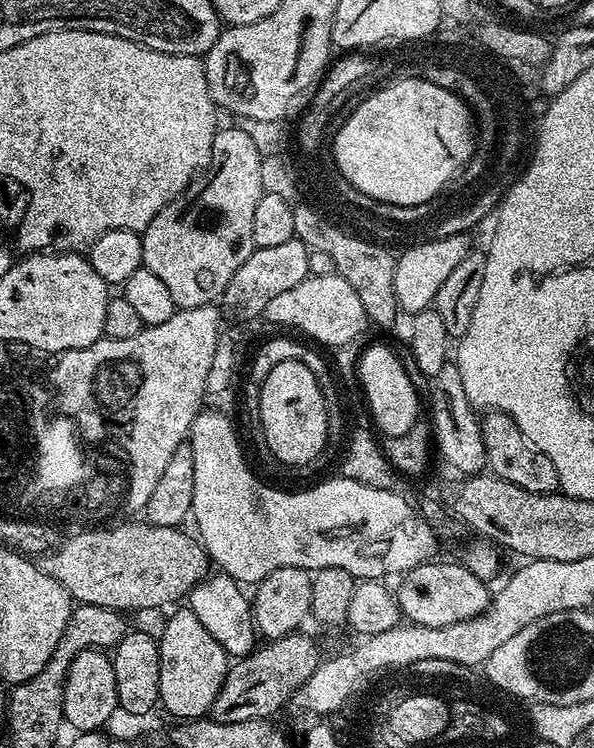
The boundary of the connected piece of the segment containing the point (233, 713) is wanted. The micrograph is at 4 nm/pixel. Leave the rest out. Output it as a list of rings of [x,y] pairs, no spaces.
[[[297,630],[277,640],[269,640],[263,646],[257,647],[247,656],[239,657],[229,667],[222,682],[222,690],[218,690],[218,698],[214,698],[212,703],[211,720],[216,723],[234,723],[272,718],[287,700],[289,703],[295,697],[296,691],[322,663],[319,646],[304,630]]]

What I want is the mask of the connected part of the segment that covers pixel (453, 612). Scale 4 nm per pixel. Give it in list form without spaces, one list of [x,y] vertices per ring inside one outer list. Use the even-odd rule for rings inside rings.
[[[460,562],[436,563],[419,564],[403,577],[404,585],[401,586],[400,592],[395,593],[403,619],[422,626],[441,628],[482,615],[488,609],[490,591],[488,592],[487,586],[472,573],[475,571]]]

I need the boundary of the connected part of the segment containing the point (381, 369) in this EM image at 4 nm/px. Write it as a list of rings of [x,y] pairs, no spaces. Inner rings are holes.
[[[372,342],[364,348],[359,357],[358,379],[371,423],[377,429],[380,427],[385,437],[406,434],[421,419],[420,396],[403,362],[386,345]]]

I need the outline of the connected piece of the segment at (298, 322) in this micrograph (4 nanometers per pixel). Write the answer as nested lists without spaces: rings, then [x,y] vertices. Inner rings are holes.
[[[339,274],[331,276],[310,276],[308,275],[298,286],[291,290],[285,290],[278,294],[267,304],[263,314],[265,321],[272,324],[281,324],[281,329],[297,328],[301,337],[315,342],[317,345],[329,344],[332,348],[343,349],[350,342],[353,333],[360,328],[362,318],[365,316],[362,298]],[[312,339],[312,340],[311,340]],[[320,343],[320,344],[319,344]]]

